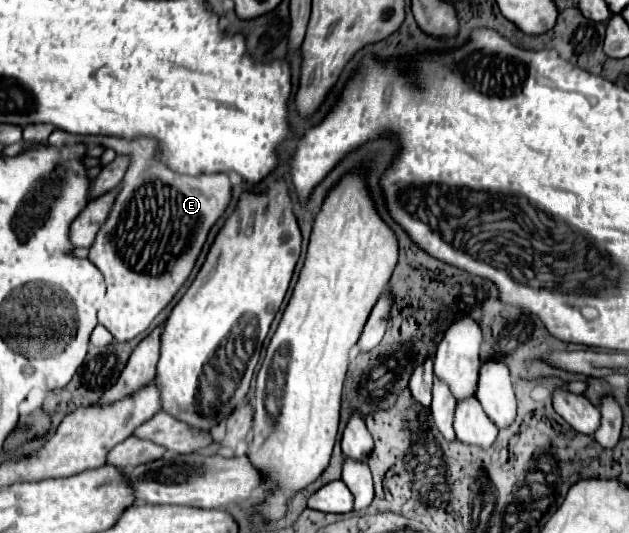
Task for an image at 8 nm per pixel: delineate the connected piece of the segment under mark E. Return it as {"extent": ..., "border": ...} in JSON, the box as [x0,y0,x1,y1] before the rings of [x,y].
{"extent":[49,130,231,342],"border":[[[55,130],[49,136],[49,144],[55,148],[61,148],[63,144],[103,146],[115,150],[117,156],[129,158],[129,166],[119,184],[113,208],[89,248],[89,262],[101,270],[101,278],[107,285],[104,289],[103,283],[103,290],[99,292],[99,299],[102,292],[104,298],[97,313],[98,323],[103,324],[117,342],[129,342],[149,328],[155,316],[175,298],[179,288],[189,278],[209,230],[225,214],[231,202],[231,182],[225,174],[189,178],[171,172],[167,166],[161,166],[161,162],[153,162],[153,142],[133,142],[133,146],[129,146],[131,142],[117,142],[117,138],[73,138],[63,130]]]}

